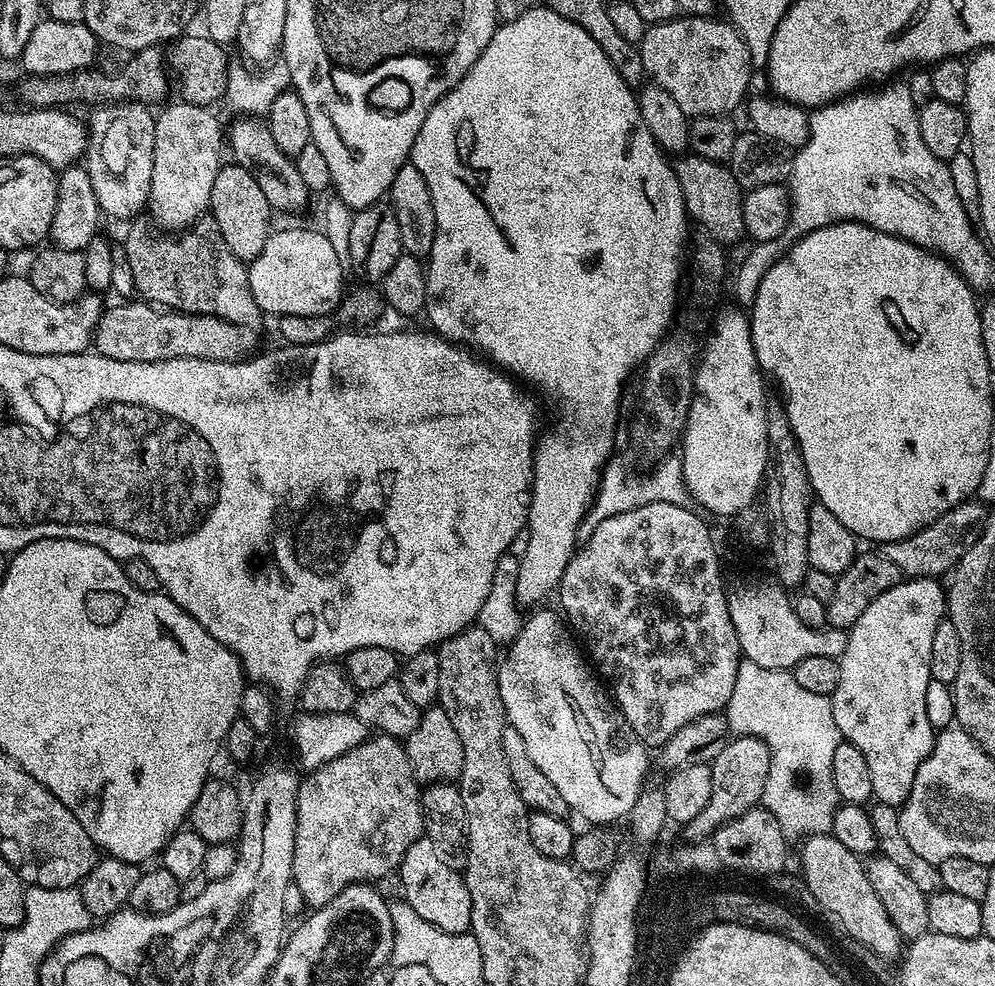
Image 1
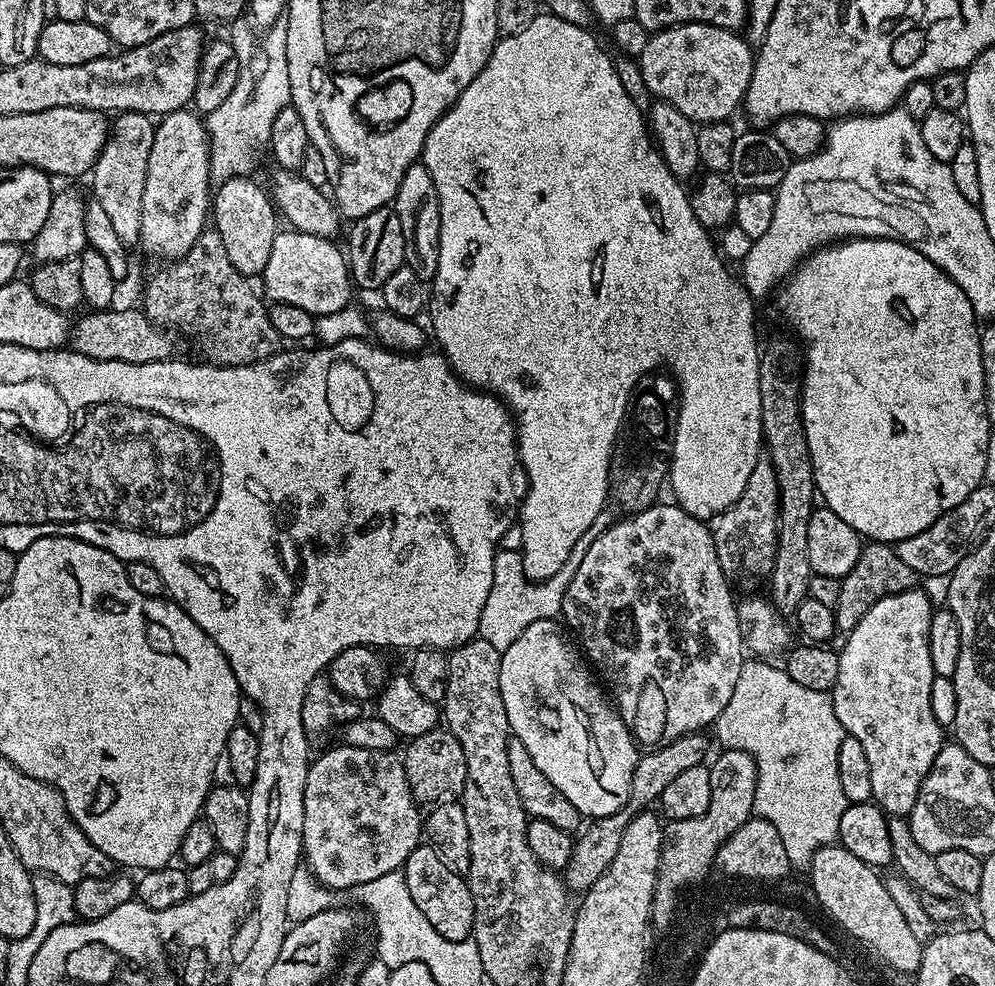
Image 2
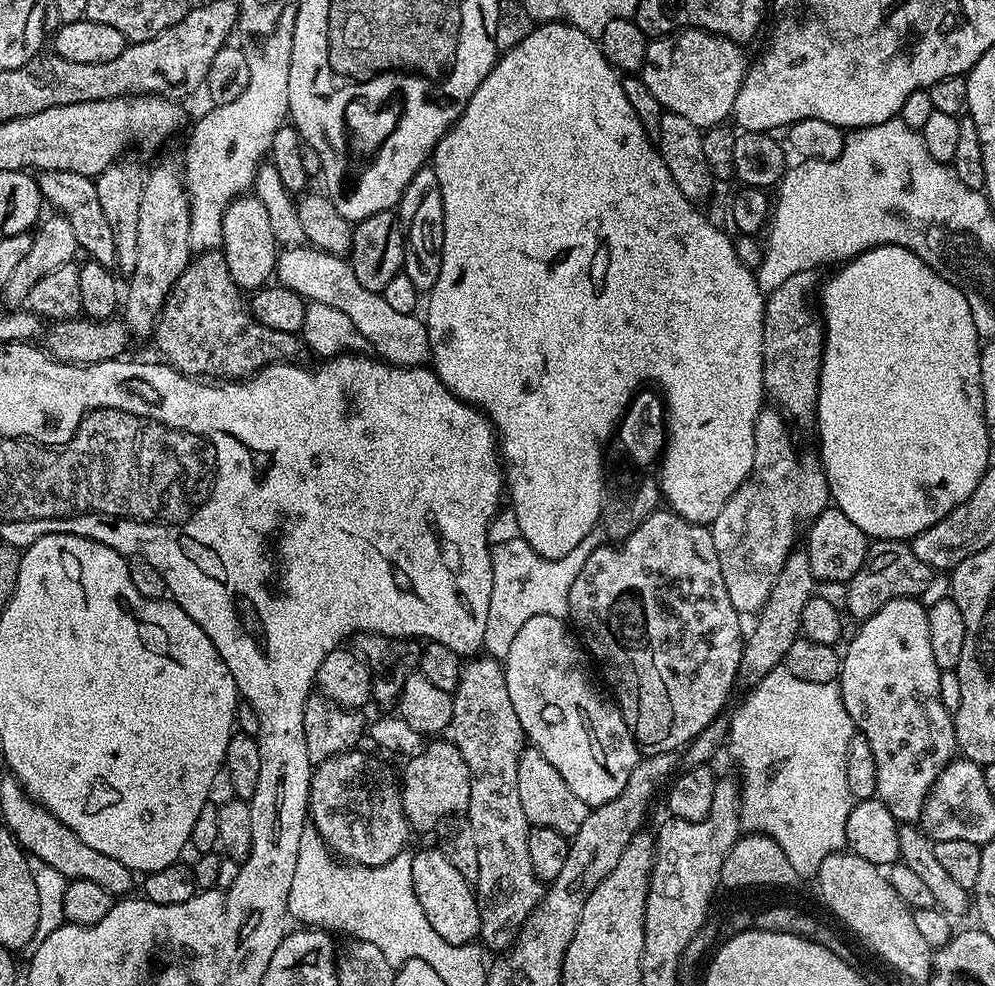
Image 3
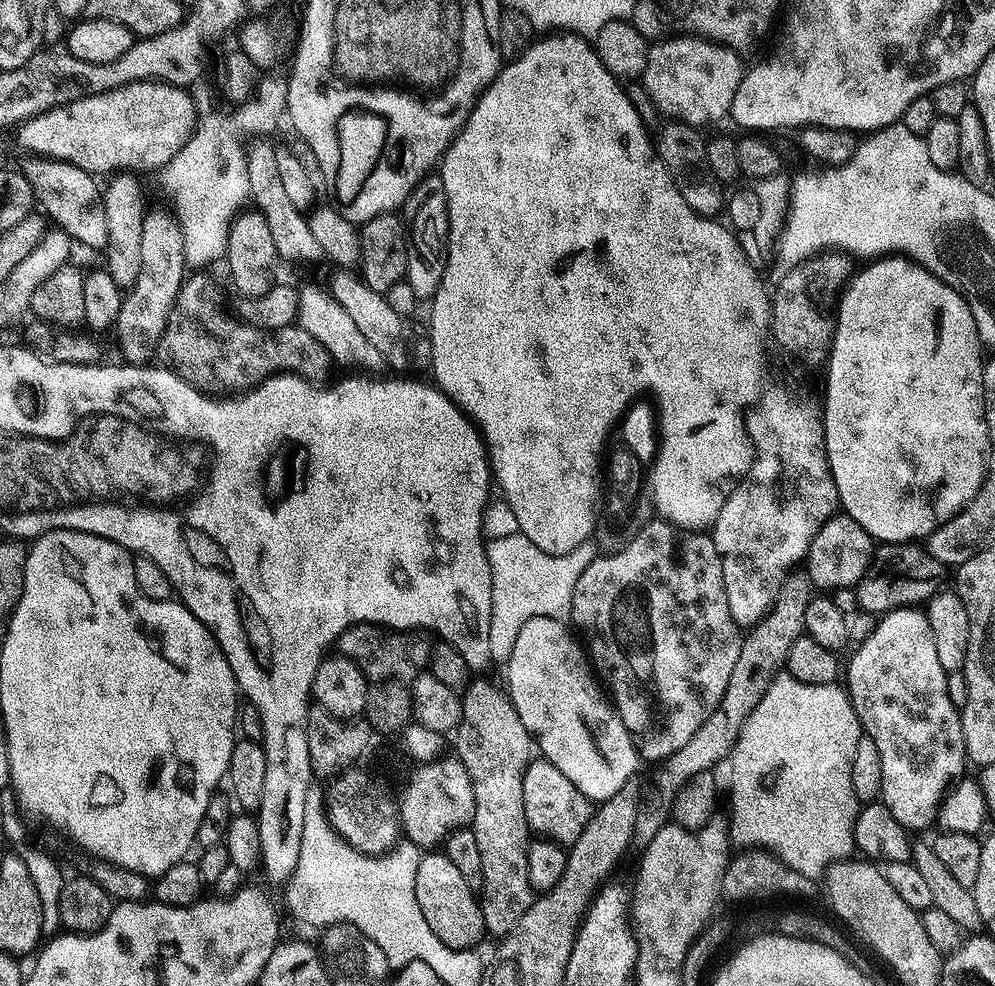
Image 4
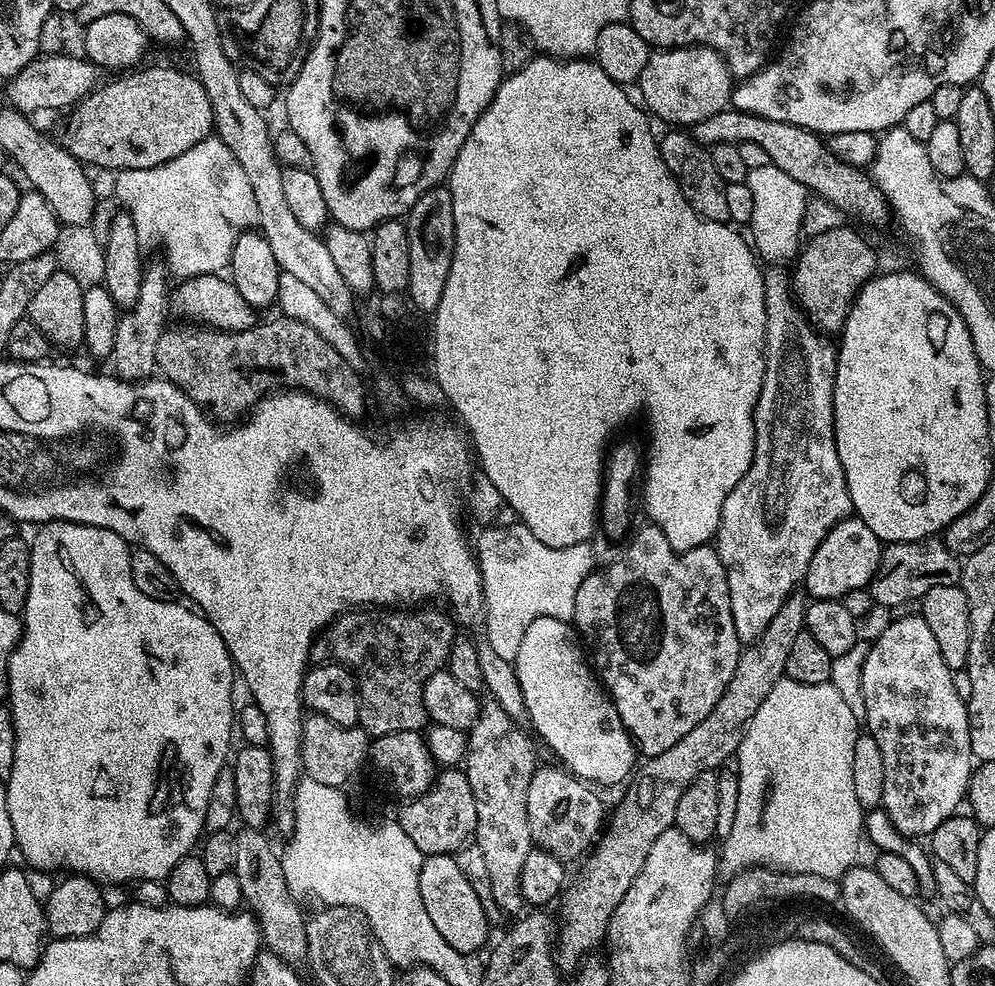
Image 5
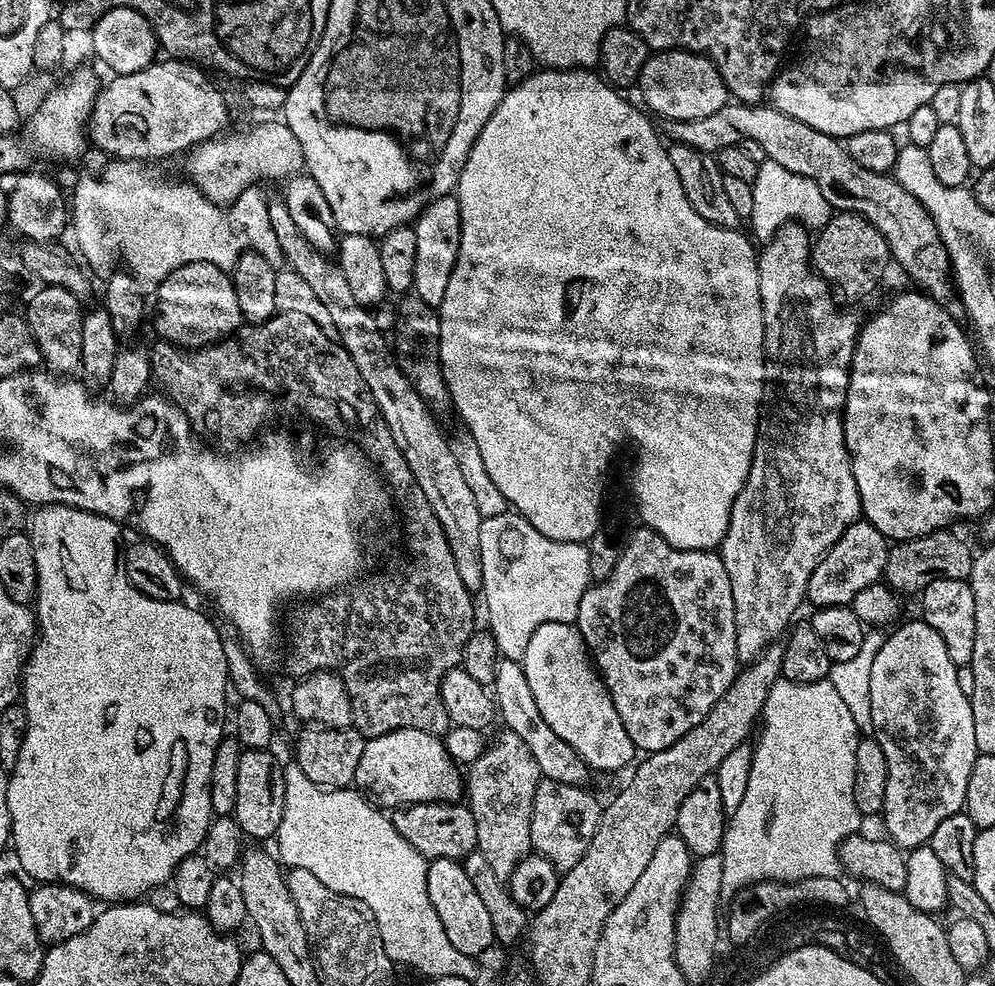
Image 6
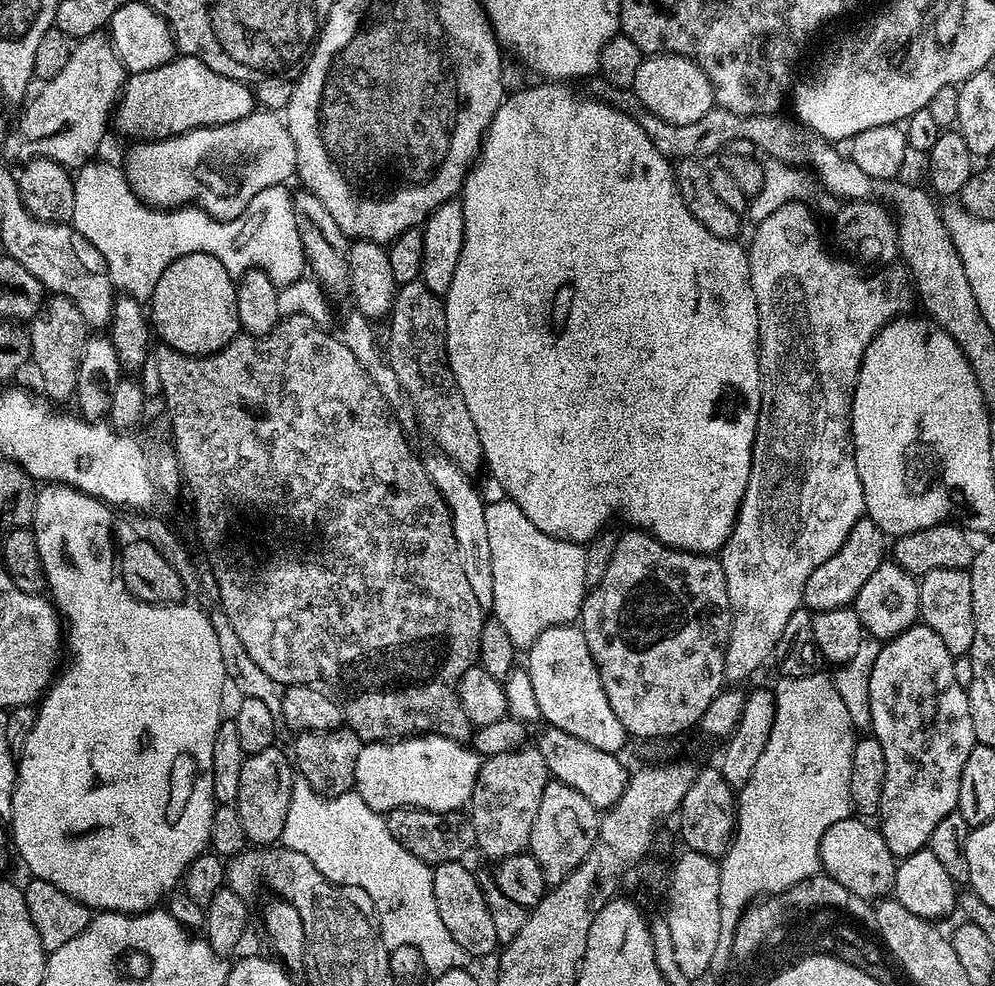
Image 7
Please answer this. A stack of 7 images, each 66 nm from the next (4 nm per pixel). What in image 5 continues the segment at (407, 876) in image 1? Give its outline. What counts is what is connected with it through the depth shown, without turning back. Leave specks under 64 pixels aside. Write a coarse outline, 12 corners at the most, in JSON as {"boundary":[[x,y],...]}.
{"boundary":[[455,855],[425,856],[422,906],[454,950],[479,953],[490,925]]}

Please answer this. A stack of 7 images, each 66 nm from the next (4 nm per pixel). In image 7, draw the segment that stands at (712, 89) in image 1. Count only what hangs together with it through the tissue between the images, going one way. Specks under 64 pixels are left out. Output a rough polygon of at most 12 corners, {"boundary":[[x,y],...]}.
{"boundary":[[645,55],[631,91],[644,112],[690,126],[714,106],[685,56]]}

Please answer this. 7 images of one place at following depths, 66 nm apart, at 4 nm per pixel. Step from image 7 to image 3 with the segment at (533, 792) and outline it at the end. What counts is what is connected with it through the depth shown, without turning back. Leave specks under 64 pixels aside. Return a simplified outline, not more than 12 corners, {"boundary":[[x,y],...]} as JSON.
{"boundary":[[477,655],[452,693],[485,949],[543,899],[518,798],[526,737],[504,665]]}

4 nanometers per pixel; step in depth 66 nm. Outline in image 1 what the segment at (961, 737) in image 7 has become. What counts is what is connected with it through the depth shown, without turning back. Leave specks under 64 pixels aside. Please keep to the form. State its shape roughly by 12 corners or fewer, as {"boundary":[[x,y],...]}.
{"boundary":[[904,578],[848,632],[830,699],[899,809],[930,754],[936,578]]}

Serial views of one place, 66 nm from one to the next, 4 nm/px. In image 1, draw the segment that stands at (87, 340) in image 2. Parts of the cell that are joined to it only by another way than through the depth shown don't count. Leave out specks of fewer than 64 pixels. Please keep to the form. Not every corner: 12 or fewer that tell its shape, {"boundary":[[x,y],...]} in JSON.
{"boundary":[[134,301],[100,316],[97,355],[132,362],[253,355],[245,325]]}

